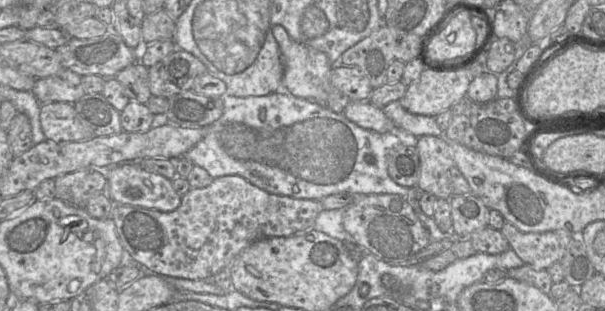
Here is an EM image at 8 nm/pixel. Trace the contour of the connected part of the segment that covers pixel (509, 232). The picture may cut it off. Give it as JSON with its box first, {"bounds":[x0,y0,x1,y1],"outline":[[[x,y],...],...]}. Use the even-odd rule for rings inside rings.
{"bounds":[500,221,579,270],"outline":[[[508,221],[504,222],[500,231],[502,235],[508,240],[510,248],[515,251],[518,257],[521,260],[523,260],[523,262],[526,265],[529,265],[536,270],[546,270],[553,263],[560,262],[570,242],[573,240],[573,236],[579,236],[579,235],[574,235],[568,230],[555,230],[548,232],[523,232]]]}

